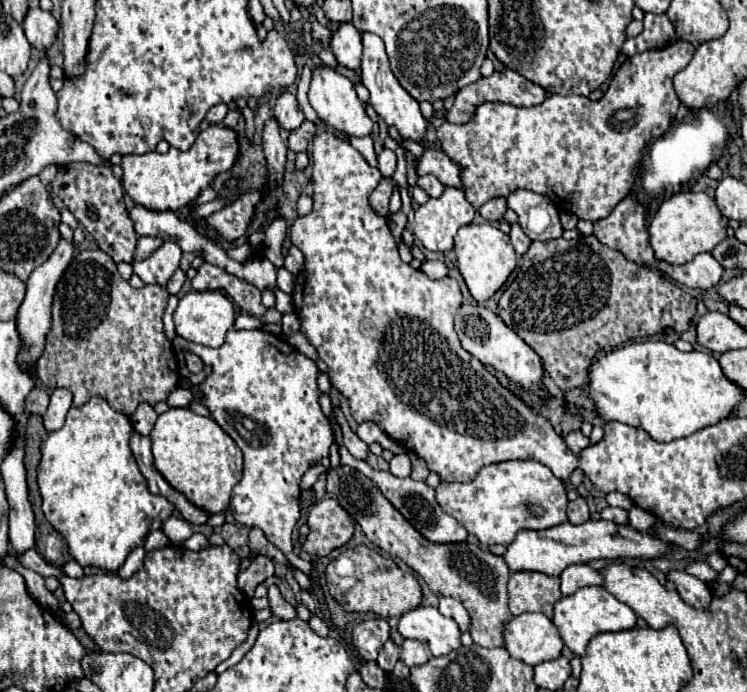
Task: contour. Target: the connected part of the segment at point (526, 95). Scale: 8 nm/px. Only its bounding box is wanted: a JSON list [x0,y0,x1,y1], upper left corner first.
[446,68,546,124]

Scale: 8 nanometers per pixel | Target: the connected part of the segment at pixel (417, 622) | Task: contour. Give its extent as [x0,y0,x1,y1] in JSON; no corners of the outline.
[398,608,460,656]

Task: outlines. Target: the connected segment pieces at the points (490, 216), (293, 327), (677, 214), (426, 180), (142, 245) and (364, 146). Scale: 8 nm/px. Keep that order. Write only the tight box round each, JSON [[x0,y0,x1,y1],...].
[[478,198,508,222],[282,314,300,334],[650,192,726,264],[418,174,444,198],[134,236,162,260],[350,136,376,166]]

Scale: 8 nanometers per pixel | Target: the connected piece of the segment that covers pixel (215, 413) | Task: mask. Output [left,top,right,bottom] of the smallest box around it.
[180,330,332,575]

